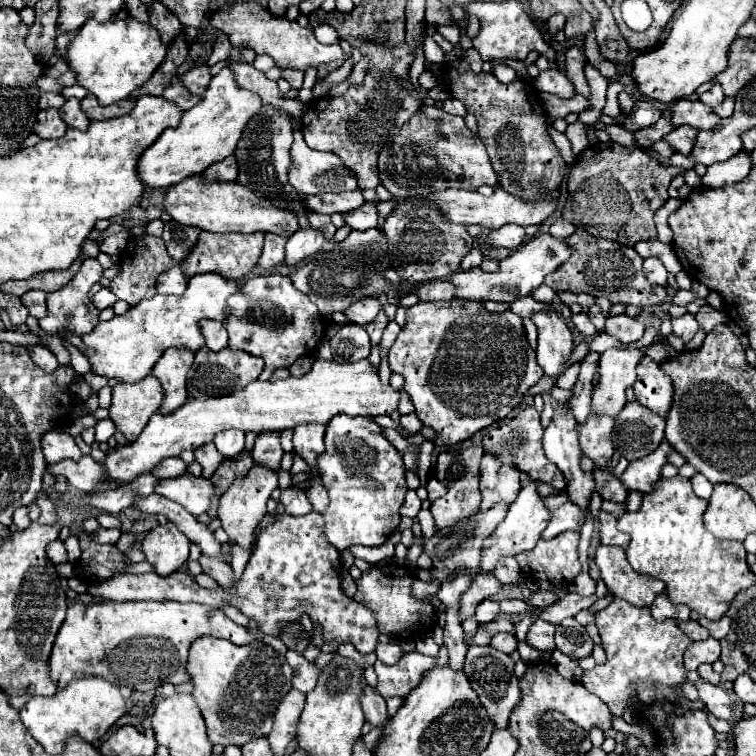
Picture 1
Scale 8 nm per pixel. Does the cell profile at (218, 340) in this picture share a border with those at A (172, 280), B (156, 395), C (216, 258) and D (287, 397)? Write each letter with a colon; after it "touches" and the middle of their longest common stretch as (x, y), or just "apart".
A: apart
B: apart
C: apart
D: apart

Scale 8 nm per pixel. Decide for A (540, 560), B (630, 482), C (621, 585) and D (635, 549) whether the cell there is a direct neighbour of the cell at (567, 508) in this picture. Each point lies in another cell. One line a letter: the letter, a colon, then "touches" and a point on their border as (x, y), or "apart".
A: touches (558, 534)
B: apart
C: apart
D: apart

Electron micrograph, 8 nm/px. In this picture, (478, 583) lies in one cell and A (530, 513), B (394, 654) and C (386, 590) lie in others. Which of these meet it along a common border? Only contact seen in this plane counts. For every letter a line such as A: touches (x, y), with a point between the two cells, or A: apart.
A: touches (484, 573)
B: apart
C: apart

